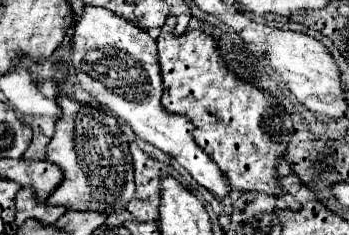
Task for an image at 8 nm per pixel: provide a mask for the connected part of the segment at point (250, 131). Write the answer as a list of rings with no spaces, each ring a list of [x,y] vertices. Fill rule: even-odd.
[[[169,16],[157,38],[163,108],[173,114],[183,114],[197,124],[193,130],[195,144],[215,160],[231,190],[279,194],[277,160],[289,140],[291,118],[271,94],[227,72],[211,36],[197,30],[173,36],[173,28],[175,16]]]

